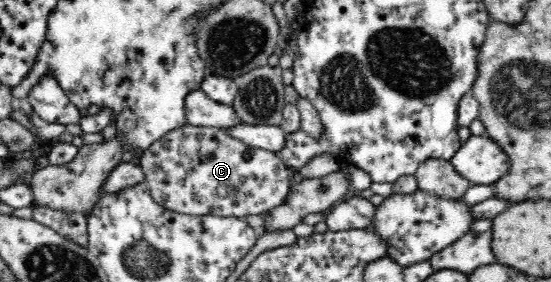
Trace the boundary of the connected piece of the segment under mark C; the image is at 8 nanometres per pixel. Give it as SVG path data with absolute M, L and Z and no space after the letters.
M186 124L167 132L155 140L149 148L142 150L139 165L145 173L145 186L152 198L166 210L192 216L235 216L264 215L285 202L290 192L289 166L277 153L267 149L250 147L247 143L225 133L223 129Z

